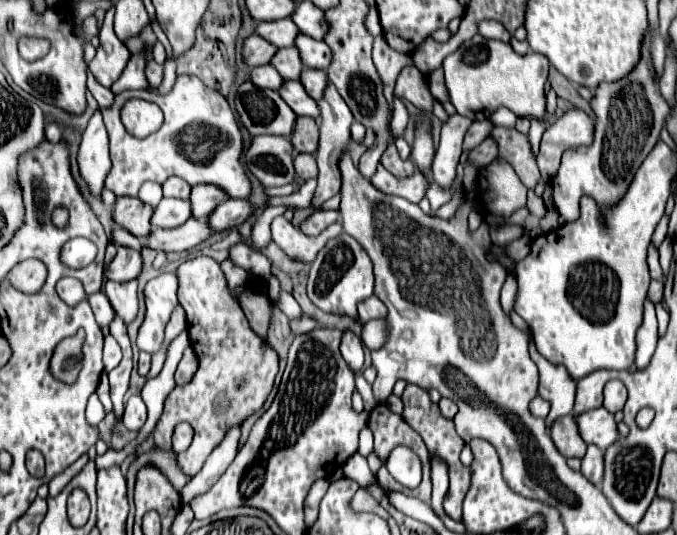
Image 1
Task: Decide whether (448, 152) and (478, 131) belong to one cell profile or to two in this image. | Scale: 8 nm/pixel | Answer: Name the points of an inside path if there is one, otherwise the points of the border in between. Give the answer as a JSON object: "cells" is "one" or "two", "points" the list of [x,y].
{"cells":"two","points":[[463,151],[464,136],[466,135],[466,132],[469,130],[469,127],[473,124],[473,121]]}

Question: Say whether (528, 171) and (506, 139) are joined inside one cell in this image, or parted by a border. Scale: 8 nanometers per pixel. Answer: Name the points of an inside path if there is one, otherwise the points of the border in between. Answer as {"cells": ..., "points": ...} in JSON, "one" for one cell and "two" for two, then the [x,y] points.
{"cells":"one","points":[[519,154]]}

